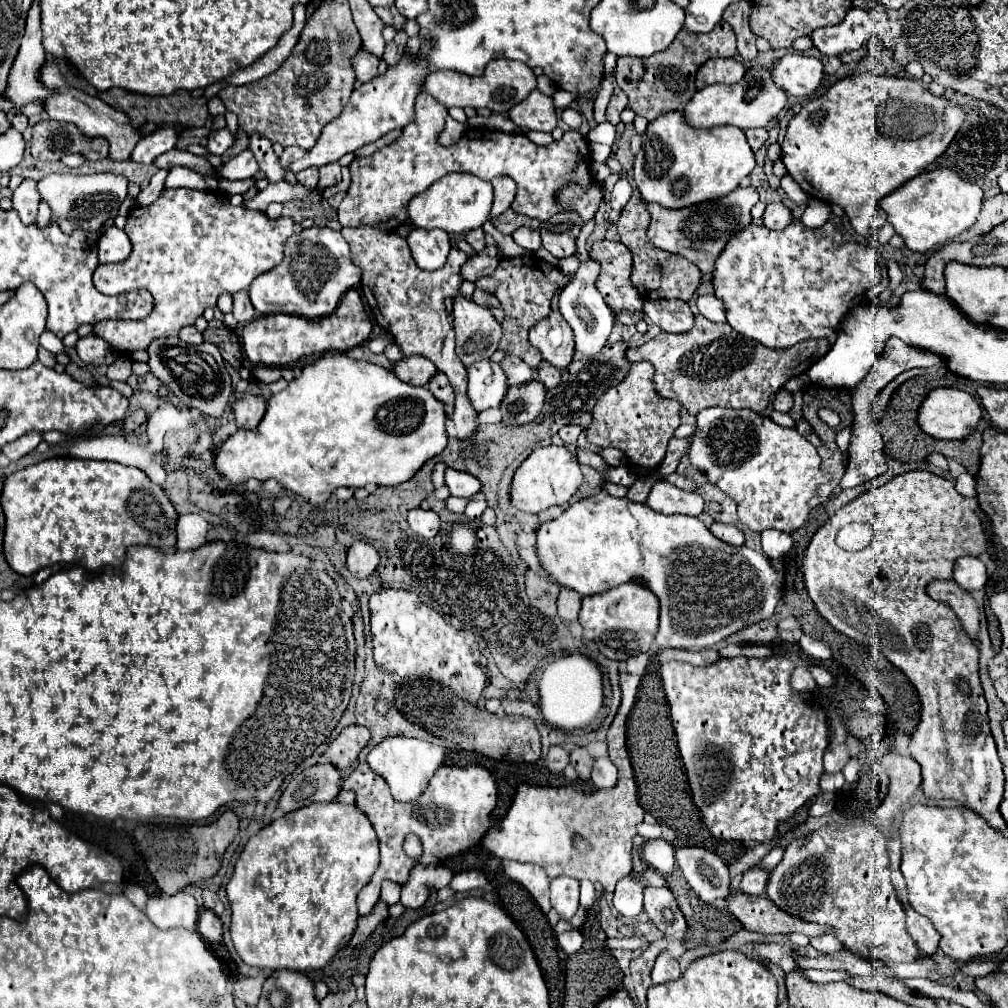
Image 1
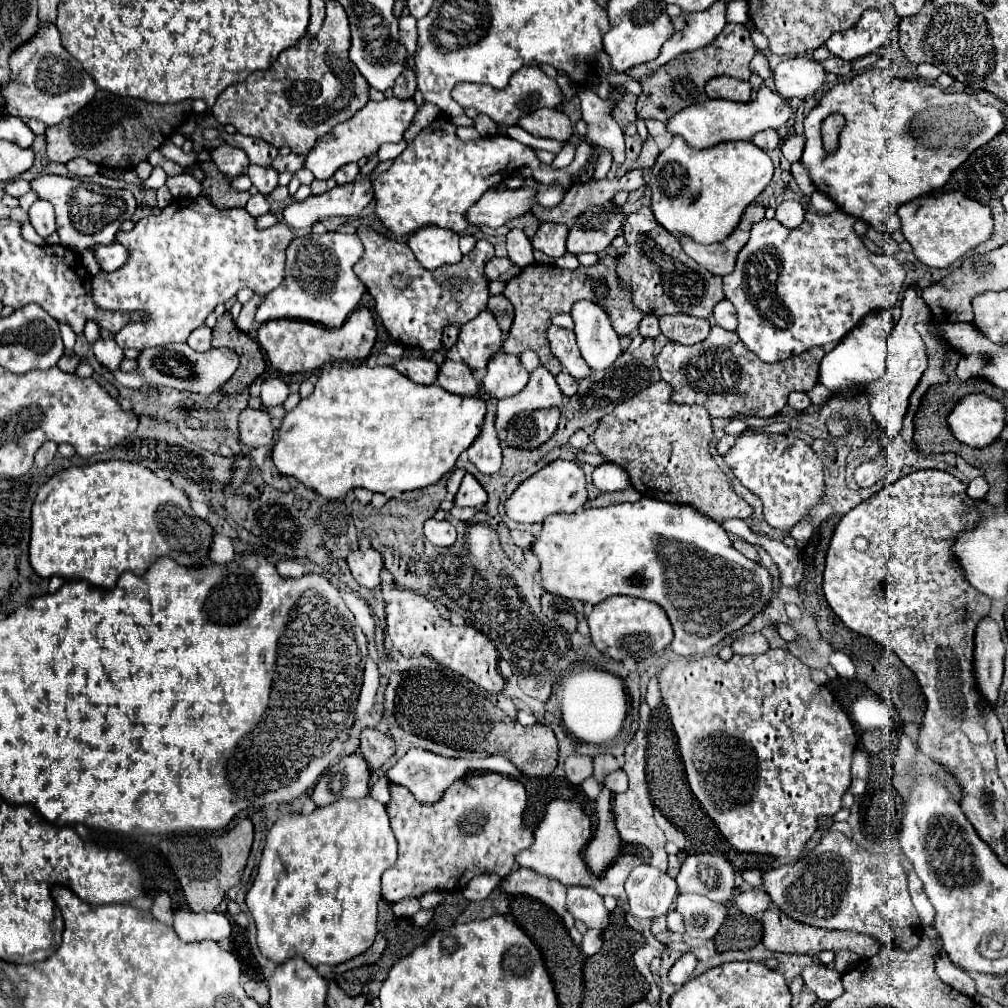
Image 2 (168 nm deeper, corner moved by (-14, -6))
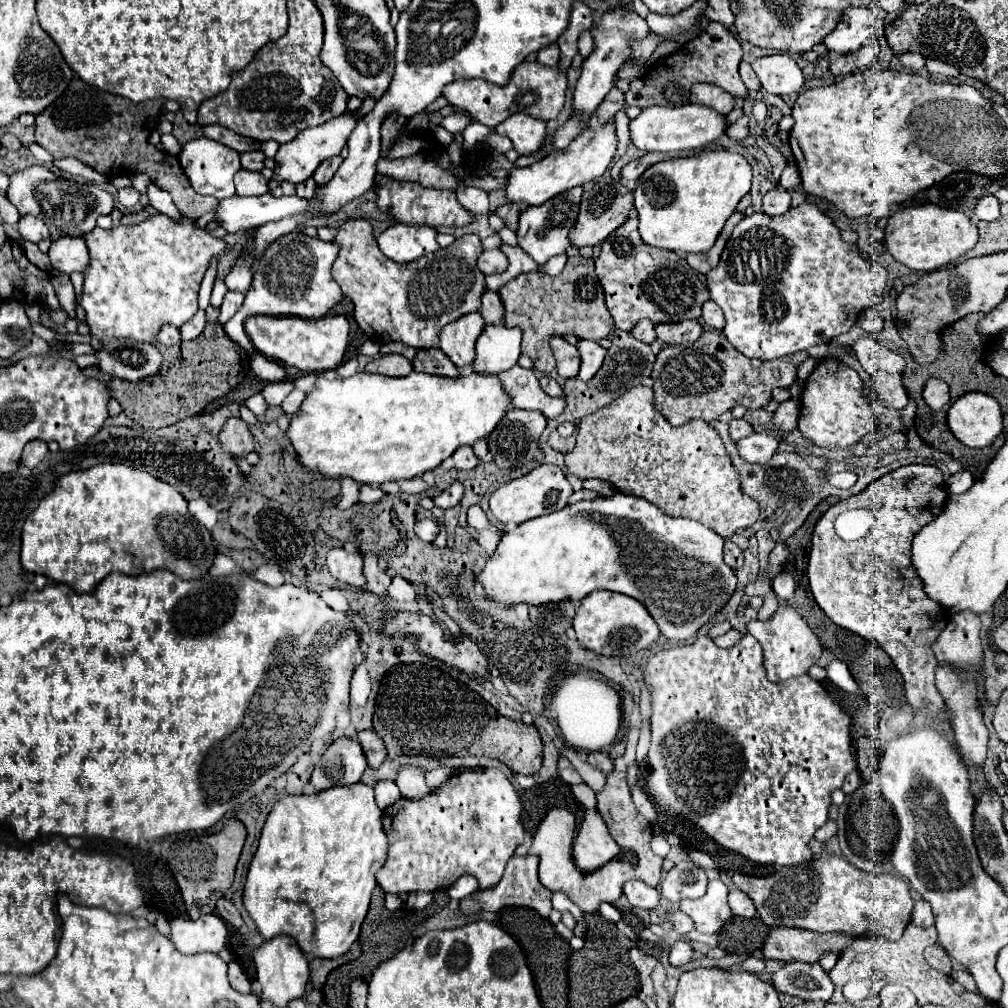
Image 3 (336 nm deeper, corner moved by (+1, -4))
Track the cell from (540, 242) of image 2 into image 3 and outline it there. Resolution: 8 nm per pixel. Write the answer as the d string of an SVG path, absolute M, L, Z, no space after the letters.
M572 187L564 193L558 193L556 197L548 199L546 203L538 205L538 207L528 207L522 215L520 215L520 227L516 231L518 237L518 245L536 261L536 263L546 263L550 257L554 255L562 255L566 253L568 247L572 247L568 233L572 231L576 219L578 219L578 211L580 211L580 197L582 197L582 187Z

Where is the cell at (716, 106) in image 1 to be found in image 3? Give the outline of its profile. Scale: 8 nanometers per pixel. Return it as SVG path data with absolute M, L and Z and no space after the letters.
M682 105L682 107L648 107L636 119L630 121L632 145L640 151L690 151L716 141L726 131L726 117L704 109L704 105Z

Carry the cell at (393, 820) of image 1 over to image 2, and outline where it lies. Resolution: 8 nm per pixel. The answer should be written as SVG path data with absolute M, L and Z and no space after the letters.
M489 771L485 775L467 775L465 779L457 779L445 791L439 805L417 805L411 793L397 783L389 783L389 793L387 815L399 841L399 859L383 873L381 895L389 903L397 903L403 897L421 897L433 889L459 891L481 873L497 873L499 877L505 877L515 865L515 853L531 845L533 833L523 827L523 811L527 803L525 787L507 775Z

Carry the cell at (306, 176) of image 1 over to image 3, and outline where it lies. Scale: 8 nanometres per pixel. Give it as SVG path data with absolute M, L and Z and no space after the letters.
M312 177L308 181L302 181L300 185L296 185L296 195L302 199L312 199L314 191L316 191L316 183Z

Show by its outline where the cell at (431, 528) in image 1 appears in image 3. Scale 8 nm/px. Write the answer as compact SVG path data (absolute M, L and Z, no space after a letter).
M420 519L420 521L416 521L416 525L414 525L414 533L416 533L422 541L430 543L430 541L434 541L434 539L438 537L440 527L438 527L438 523L436 523L434 519Z

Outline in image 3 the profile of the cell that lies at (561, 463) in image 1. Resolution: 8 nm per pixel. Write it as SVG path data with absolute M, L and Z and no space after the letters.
M538 465L536 469L532 469L528 475L514 479L506 485L502 485L498 491L494 491L490 495L490 511L494 513L494 517L502 523L524 523L528 519L552 513L552 511L560 511L568 497L572 495L572 485L568 483L568 479L564 477L564 473L560 471L560 467L556 465Z

